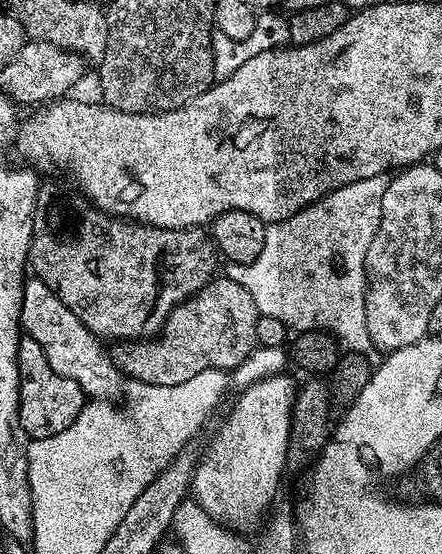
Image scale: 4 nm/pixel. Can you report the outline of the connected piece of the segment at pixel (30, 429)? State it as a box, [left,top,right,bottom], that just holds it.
[18,337,86,440]

